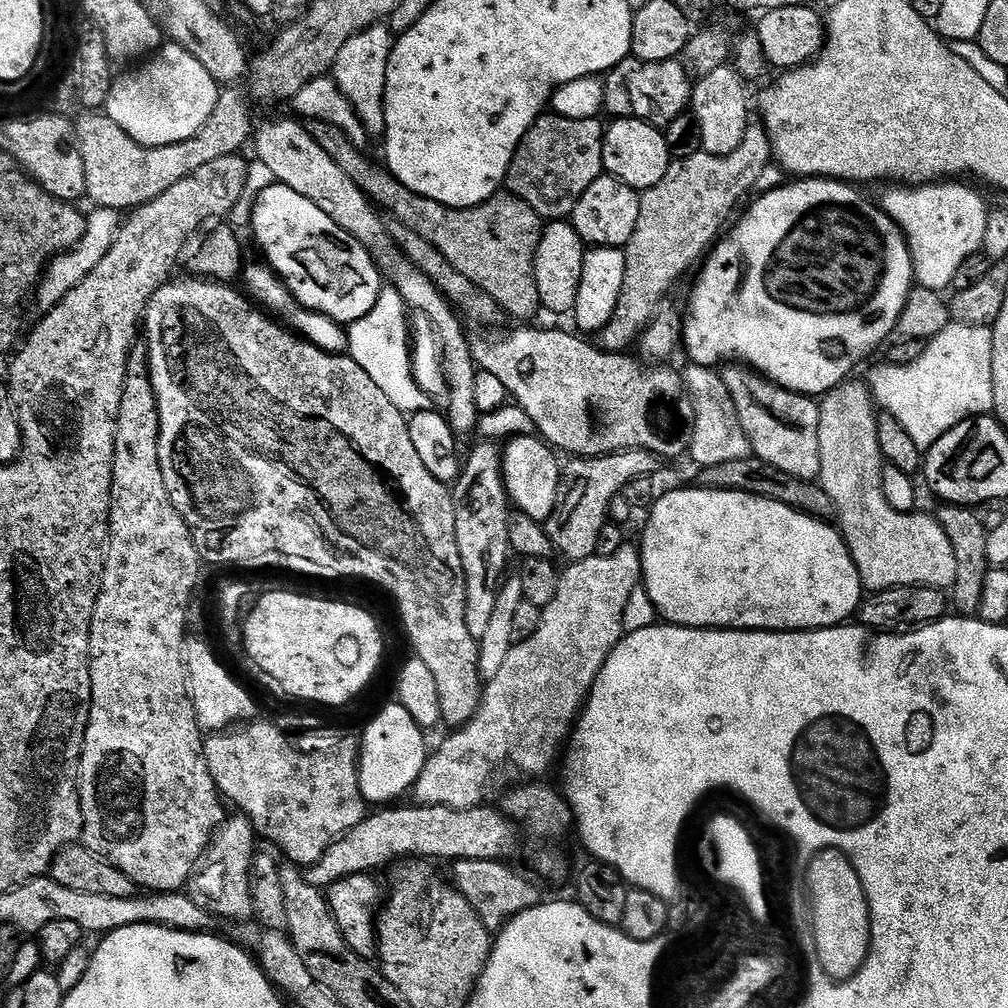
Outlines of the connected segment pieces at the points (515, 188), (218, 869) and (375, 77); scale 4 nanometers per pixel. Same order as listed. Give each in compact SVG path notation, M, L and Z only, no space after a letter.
M555 114L541 115L540 119L532 125L532 129L522 138L518 150L508 167L506 188L513 196L530 206L540 215L544 222L564 222L572 215L576 204L594 186L599 176L605 175L602 162L602 142L606 131L605 125L599 119L570 120Z
M243 815L225 819L217 829L203 859L203 866L193 873L186 885L186 895L196 906L214 918L226 916L230 920L246 920L253 915L251 870L255 861L255 828Z
M381 22L365 32L354 34L342 50L338 50L338 58L330 73L331 79L342 90L342 94L350 102L350 106L358 114L360 124L369 137L379 137L386 126L386 110L384 95L386 94L386 70L388 59L394 43L393 33L387 23Z

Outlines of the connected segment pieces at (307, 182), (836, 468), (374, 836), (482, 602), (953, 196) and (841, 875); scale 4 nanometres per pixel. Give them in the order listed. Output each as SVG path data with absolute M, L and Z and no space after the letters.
M291 119L272 120L269 124L264 124L261 128L259 125L255 129L255 159L264 164L270 174L274 174L277 184L290 186L290 190L302 194L302 198L309 205L317 204L346 235L353 236L376 259L377 266L388 272L389 278L392 279L389 280L391 287L404 299L405 305L413 309L416 307L436 327L440 352L444 355L444 380L448 383L448 425L460 438L470 435L471 432L475 433L482 415L482 409L476 405L478 369L476 361L472 359L469 337L464 337L464 332L460 329L461 321L454 315L452 305L445 300L443 292L436 284L430 282L430 278L426 278L422 270L415 268L412 261L404 257L399 246L392 241L383 217L381 220L381 213L374 207L368 195L352 181L350 174L346 174L346 170L342 170L342 166L338 166L338 162L334 162L334 158L330 158L330 154L326 154L326 150L322 150L322 146L314 142L307 127L299 119Z
M845 382L819 401L818 483L828 495L835 515L840 515L838 531L850 550L860 580L869 593L893 588L951 589L958 574L954 548L931 515L904 515L894 511L882 492L882 457L878 440L878 408L867 383Z
M388 806L376 810L372 816L365 815L354 830L333 842L318 858L318 862L307 865L304 881L310 886L326 890L334 882L354 874L375 873L375 868L395 865L405 858L423 858L425 861L448 860L498 860L503 861L516 848L517 825L503 811L496 812L489 806L451 812L449 808L396 808Z
M480 443L469 456L467 453L460 476L451 489L456 507L456 545L466 578L466 626L477 642L483 638L494 614L494 598L505 579L504 567L510 557L510 501L501 468L502 452L495 448L495 443Z
M958 182L934 185L892 186L880 201L881 211L899 226L911 251L913 277L917 285L938 290L947 283L948 270L982 250L989 207L974 190Z
M828 849L819 852L809 865L807 892L820 966L833 983L846 981L864 965L871 952L872 920L861 880L847 856Z

